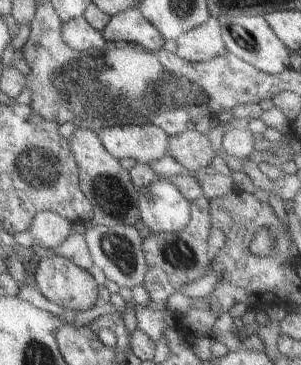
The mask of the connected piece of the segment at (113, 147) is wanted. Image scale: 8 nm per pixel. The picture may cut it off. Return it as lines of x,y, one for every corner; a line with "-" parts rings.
152,123
109,125
97,132
104,150
115,159
134,158
136,163
156,160
165,154
169,135

